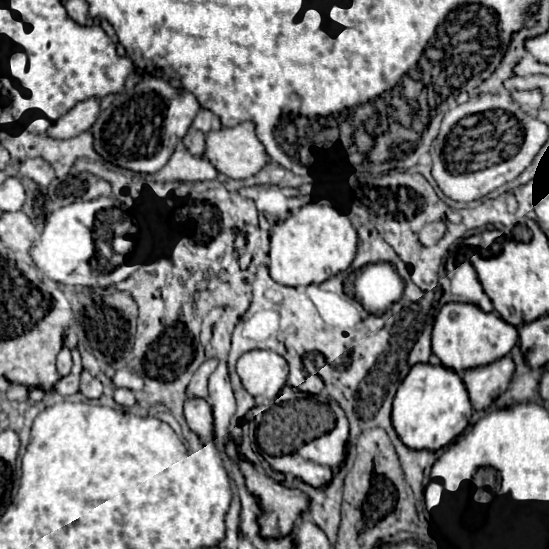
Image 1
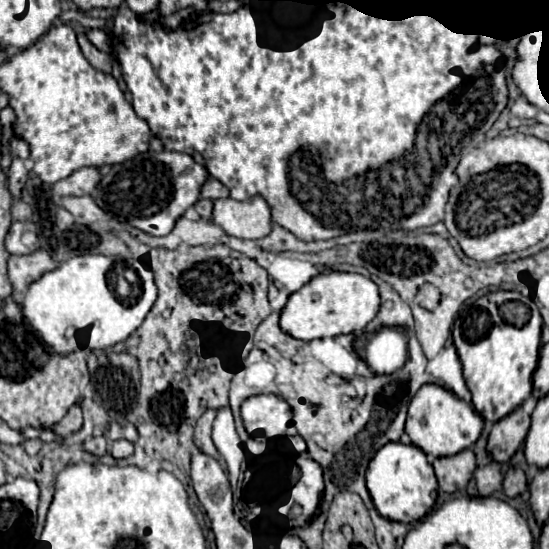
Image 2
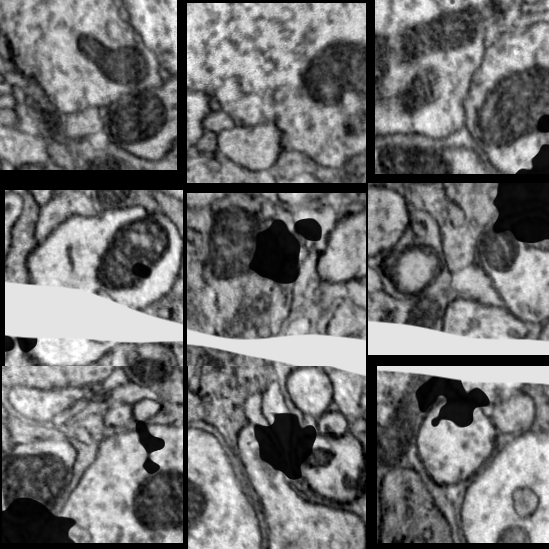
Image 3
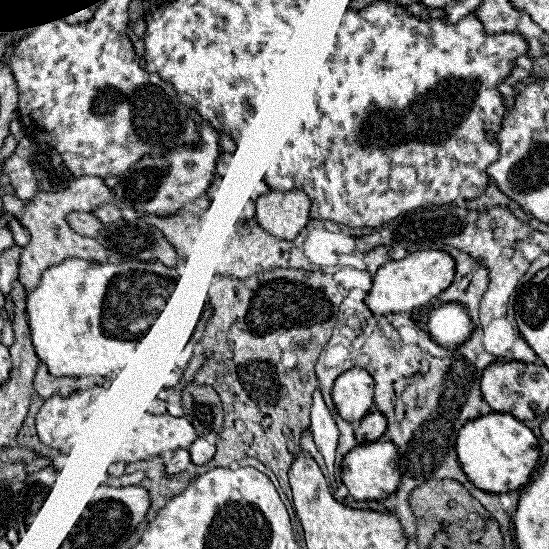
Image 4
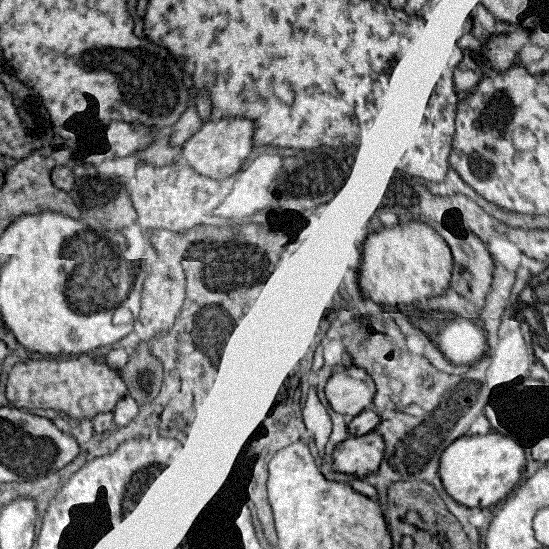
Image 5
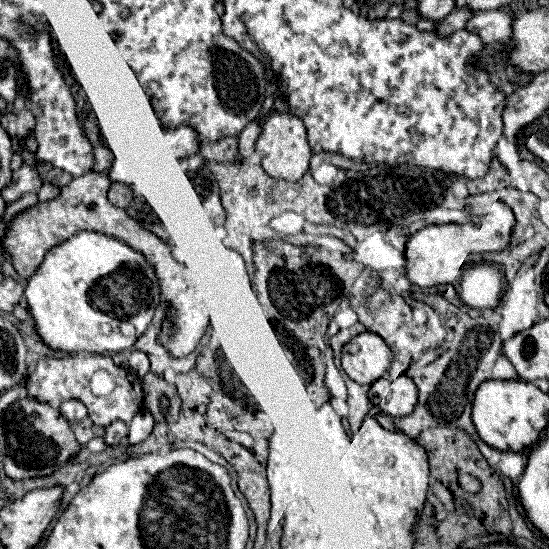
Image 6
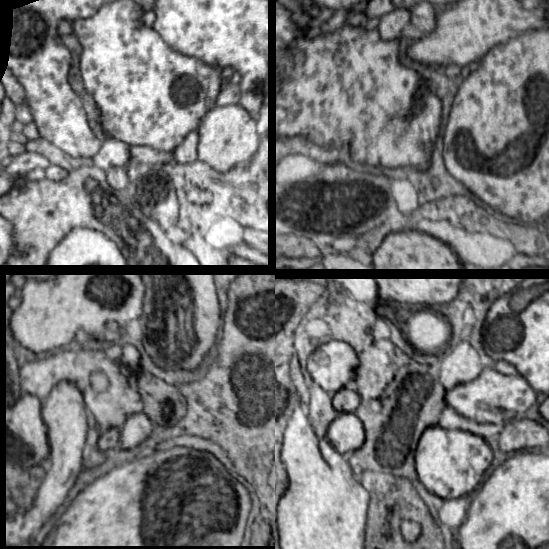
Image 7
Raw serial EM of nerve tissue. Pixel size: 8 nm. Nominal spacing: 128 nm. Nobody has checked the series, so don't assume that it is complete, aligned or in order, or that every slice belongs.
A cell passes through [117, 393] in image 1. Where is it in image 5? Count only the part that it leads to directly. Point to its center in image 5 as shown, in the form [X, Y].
[126, 410]

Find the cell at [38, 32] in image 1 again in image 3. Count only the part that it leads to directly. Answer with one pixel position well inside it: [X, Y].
[57, 22]

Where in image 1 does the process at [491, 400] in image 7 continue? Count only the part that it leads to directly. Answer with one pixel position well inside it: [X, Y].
[465, 337]

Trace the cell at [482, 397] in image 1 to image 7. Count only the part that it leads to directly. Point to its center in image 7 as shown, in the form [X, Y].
[519, 435]

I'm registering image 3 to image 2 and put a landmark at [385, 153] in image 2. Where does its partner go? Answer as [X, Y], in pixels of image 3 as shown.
[410, 49]

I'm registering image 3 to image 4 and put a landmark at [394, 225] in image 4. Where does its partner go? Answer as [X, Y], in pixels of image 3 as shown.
[361, 164]

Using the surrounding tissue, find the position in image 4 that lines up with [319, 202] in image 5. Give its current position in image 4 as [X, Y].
[367, 264]

